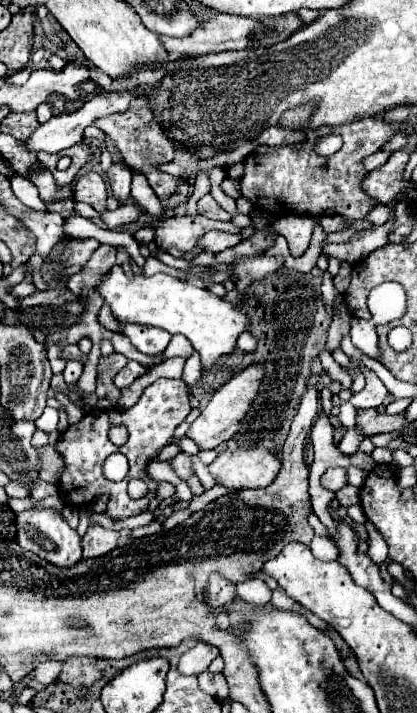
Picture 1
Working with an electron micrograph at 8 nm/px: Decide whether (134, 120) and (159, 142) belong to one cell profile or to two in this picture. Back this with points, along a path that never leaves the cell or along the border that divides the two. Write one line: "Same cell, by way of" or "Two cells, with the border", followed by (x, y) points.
Same cell, by way of (146, 131)

